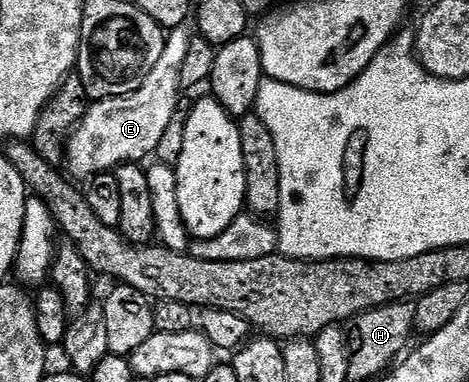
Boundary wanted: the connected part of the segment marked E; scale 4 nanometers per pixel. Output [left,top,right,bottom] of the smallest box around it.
[66,25,191,178]

